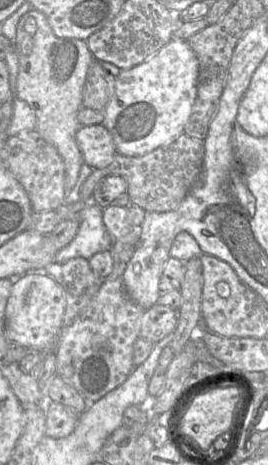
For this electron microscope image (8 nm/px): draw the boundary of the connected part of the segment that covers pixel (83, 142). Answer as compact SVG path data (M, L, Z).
M102 124L82 125L76 141L84 163L93 169L107 167L117 154L112 135Z

